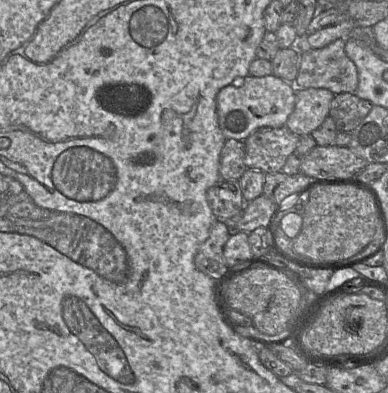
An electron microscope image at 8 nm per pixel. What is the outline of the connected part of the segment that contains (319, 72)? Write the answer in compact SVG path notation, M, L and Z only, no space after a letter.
M339 38L322 48L301 50L294 86L296 90L323 88L335 95L355 94L358 71L345 52L345 40Z

